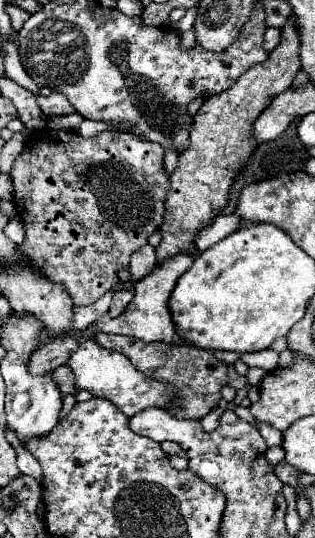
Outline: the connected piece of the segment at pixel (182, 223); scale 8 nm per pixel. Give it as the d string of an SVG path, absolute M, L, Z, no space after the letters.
M289 19L281 29L283 37L265 63L253 65L227 91L207 97L201 111L195 115L191 131L191 145L179 155L179 163L171 173L171 187L165 201L165 219L161 225L161 245L157 247L157 261L163 263L171 255L197 253L195 237L207 227L229 203L229 191L237 175L249 163L257 143L253 141L253 123L271 105L271 101L291 87L299 71L299 35L295 23Z

